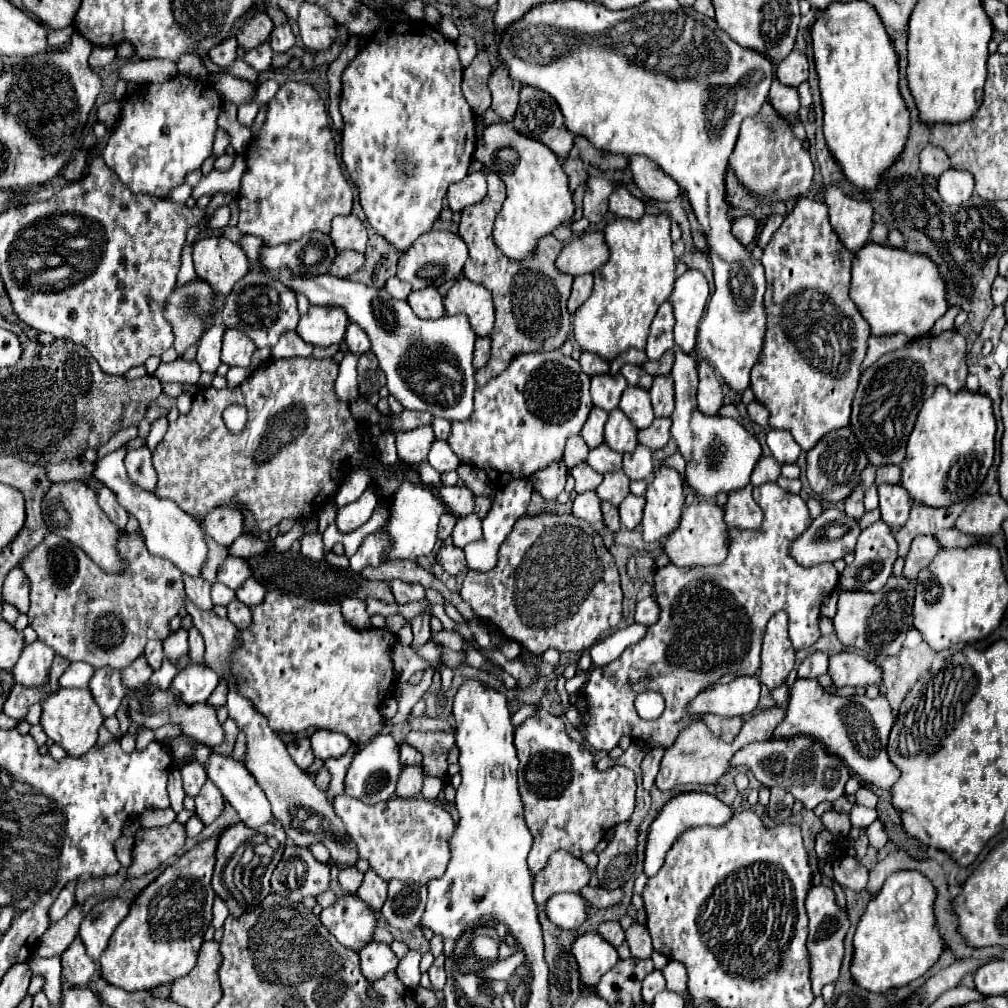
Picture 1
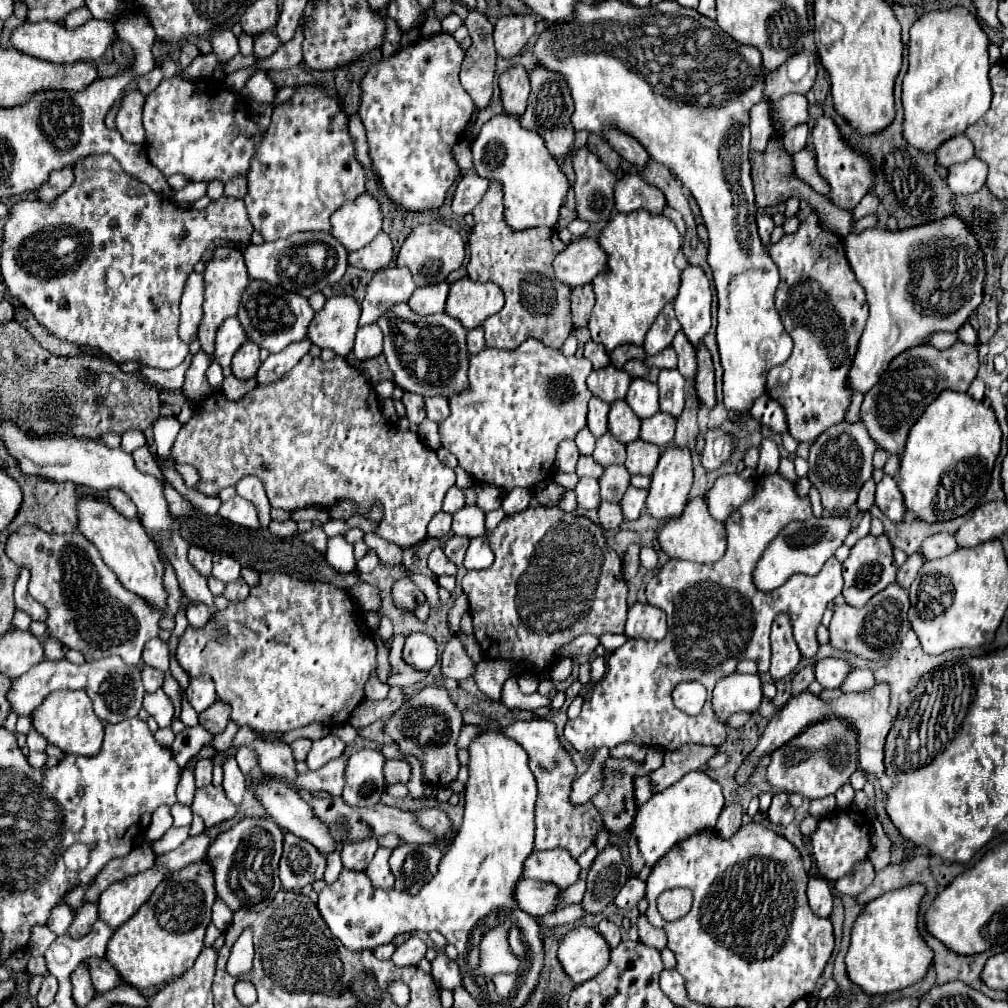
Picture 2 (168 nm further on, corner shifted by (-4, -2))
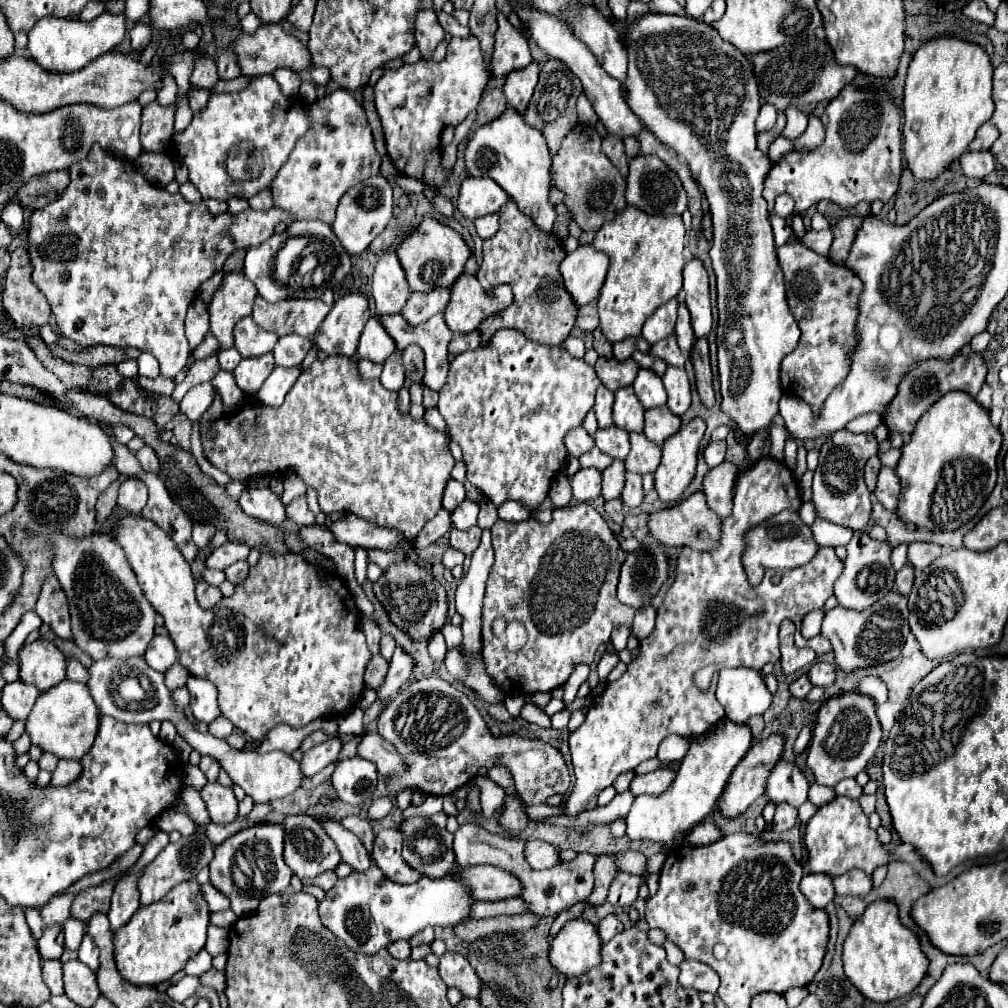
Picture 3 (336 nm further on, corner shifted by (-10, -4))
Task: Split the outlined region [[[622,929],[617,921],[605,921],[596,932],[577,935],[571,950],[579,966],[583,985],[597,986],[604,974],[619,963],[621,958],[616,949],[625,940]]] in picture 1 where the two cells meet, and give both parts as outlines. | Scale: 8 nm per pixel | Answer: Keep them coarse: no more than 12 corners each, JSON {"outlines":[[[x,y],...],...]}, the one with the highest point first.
{"outlines":[[[605,921],[598,926],[598,934],[614,948],[625,940],[619,922]],[[598,931],[571,950],[583,985],[597,986],[621,960]]]}

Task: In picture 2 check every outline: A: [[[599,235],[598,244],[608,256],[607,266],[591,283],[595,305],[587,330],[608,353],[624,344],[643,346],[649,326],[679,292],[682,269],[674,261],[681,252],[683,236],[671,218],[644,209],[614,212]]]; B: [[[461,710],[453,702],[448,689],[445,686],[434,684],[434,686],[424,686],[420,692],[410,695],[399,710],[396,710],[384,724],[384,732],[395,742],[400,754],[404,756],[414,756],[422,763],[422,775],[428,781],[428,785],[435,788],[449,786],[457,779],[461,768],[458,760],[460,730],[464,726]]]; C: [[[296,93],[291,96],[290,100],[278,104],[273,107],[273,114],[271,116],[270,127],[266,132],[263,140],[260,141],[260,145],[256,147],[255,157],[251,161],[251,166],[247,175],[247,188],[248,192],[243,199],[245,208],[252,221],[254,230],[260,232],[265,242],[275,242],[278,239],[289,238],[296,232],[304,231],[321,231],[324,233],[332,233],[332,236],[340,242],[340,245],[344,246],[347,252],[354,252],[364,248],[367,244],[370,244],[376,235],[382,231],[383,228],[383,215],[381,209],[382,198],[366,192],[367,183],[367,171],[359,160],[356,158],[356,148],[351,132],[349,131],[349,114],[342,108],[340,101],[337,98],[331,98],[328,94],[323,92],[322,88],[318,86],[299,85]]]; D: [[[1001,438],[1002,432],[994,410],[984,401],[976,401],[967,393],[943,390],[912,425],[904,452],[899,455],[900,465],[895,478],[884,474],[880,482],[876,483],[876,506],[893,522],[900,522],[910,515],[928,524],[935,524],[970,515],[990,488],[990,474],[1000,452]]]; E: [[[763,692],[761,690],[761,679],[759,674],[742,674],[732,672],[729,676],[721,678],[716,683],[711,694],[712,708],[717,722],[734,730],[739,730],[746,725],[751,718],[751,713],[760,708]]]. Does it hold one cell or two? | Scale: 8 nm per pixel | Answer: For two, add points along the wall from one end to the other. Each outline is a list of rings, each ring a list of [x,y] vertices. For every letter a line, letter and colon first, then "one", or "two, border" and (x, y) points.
A: one
B: one
C: two, border (365, 191), (346, 201), (331, 215), (330, 232)
D: two, border (895, 478), (897, 488), (903, 499), (904, 509), (908, 514)
E: two, border (750, 713), (733, 713), (724, 722), (725, 724)

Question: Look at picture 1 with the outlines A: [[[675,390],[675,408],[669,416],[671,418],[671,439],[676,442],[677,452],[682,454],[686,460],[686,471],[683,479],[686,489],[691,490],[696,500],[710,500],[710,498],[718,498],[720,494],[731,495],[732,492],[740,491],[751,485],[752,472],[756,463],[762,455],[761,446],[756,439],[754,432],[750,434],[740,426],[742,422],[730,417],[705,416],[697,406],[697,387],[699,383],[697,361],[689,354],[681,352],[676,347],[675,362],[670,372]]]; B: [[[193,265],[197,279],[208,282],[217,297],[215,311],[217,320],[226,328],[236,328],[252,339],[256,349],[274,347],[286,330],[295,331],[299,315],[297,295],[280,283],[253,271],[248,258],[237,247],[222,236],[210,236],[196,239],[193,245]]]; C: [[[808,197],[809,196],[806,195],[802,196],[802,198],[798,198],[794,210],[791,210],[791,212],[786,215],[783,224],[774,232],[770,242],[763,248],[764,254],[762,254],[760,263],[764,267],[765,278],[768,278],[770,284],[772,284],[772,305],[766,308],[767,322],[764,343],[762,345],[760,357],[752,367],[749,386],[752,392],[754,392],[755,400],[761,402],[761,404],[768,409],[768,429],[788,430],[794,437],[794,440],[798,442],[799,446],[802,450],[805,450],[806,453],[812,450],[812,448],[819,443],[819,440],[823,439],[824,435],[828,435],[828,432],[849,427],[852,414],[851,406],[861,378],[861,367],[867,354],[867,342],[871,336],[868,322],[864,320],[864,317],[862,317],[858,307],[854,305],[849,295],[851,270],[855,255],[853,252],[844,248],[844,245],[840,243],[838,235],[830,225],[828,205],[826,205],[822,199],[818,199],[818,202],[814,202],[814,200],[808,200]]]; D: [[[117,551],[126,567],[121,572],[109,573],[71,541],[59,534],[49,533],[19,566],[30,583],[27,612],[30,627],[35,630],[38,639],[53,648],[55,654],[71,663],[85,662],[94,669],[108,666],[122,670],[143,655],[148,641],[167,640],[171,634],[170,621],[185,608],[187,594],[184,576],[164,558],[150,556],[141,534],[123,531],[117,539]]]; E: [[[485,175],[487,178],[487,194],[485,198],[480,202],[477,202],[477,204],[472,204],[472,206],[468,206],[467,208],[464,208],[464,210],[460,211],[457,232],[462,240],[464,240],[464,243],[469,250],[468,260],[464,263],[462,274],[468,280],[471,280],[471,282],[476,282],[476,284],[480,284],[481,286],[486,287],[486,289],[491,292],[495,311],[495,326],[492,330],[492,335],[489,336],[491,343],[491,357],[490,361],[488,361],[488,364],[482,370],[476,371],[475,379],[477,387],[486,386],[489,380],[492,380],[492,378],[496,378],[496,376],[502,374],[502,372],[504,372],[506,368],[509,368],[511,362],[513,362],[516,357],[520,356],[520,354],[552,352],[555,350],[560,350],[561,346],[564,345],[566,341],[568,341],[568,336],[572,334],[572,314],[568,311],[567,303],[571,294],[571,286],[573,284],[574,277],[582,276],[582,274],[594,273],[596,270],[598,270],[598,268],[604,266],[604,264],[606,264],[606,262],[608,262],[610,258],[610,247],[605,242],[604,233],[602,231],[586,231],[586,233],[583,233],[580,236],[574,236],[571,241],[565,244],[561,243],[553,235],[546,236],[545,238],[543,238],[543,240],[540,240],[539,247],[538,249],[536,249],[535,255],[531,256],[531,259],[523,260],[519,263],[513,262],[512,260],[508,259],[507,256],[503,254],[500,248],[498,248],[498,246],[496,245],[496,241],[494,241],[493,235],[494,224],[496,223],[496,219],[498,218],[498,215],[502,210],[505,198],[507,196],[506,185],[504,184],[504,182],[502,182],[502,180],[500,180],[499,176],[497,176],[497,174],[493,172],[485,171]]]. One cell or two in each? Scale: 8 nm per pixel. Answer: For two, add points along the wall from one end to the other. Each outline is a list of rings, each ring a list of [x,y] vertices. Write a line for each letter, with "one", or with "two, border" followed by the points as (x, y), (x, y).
A: one
B: two, border (251, 269), (224, 296), (222, 306), (218, 312)
C: one
D: one
E: two, border (564, 244), (555, 260), (555, 265), (573, 277)

